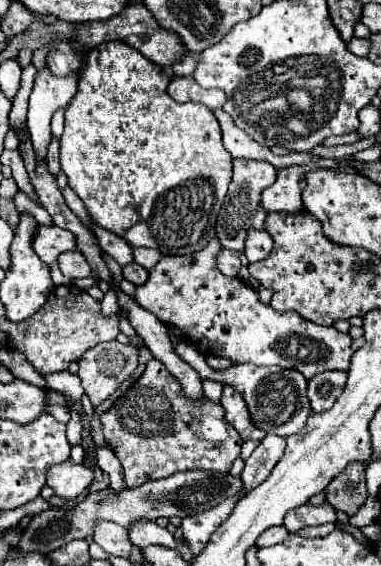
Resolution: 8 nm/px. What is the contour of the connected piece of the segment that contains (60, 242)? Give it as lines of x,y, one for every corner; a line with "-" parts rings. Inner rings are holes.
38,225
32,239
32,249
48,265
55,286
72,284
72,280
62,275
57,267
57,257
60,253
76,249
76,237
70,231
60,227

